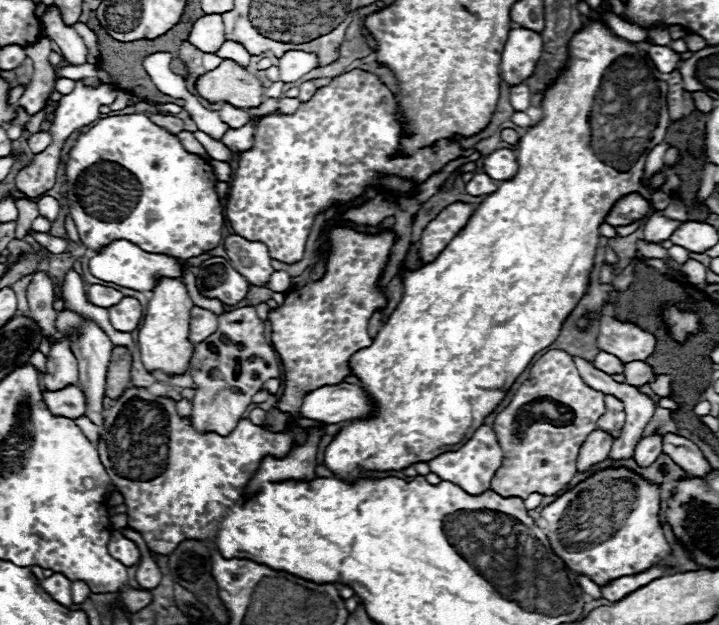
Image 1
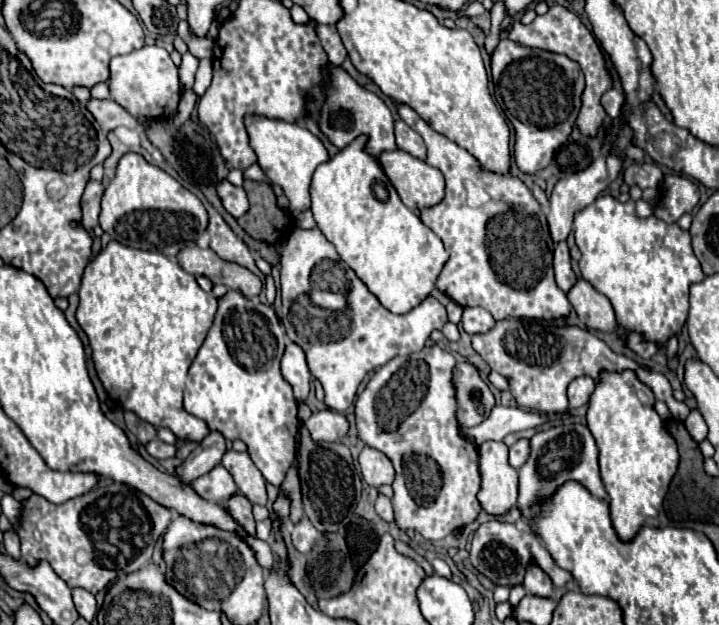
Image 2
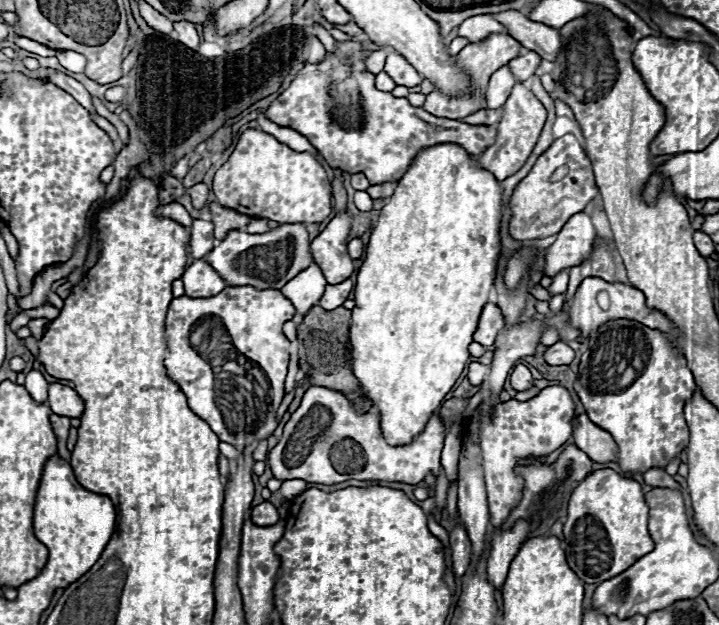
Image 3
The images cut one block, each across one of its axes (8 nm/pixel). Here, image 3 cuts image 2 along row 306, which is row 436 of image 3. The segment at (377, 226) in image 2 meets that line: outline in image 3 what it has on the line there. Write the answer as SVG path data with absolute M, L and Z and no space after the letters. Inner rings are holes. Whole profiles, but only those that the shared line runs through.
M434 144L416 154L410 168L400 178L394 194L388 198L386 206L380 210L380 218L370 234L370 242L366 246L366 258L362 268L358 270L358 280L354 286L356 294L356 306L352 308L352 322L350 322L350 344L352 344L352 372L360 380L360 386L364 388L364 396L372 400L372 404L380 410L380 426L384 432L384 438L390 444L408 444L408 440L416 438L416 432L424 428L428 422L428 416L442 404L444 396L450 392L450 388L460 378L462 370L466 368L466 362L470 358L468 344L472 342L472 334L478 326L480 312L484 304L488 302L488 294L494 286L496 278L496 266L502 254L502 238L500 238L500 224L502 224L502 186L494 178L490 170L484 170L478 166L478 158L468 154L458 144Z

